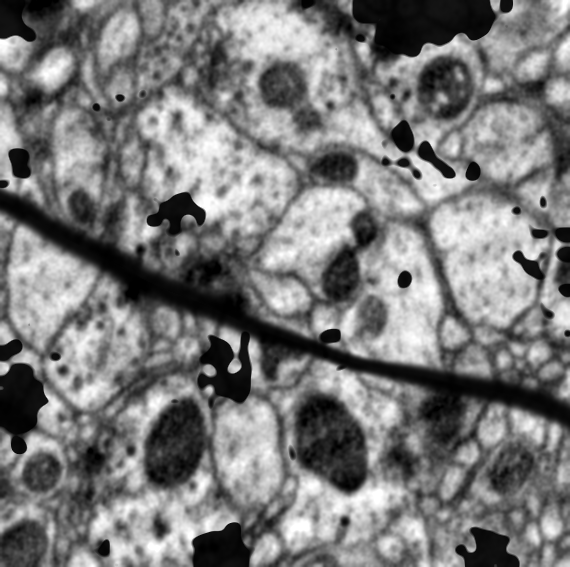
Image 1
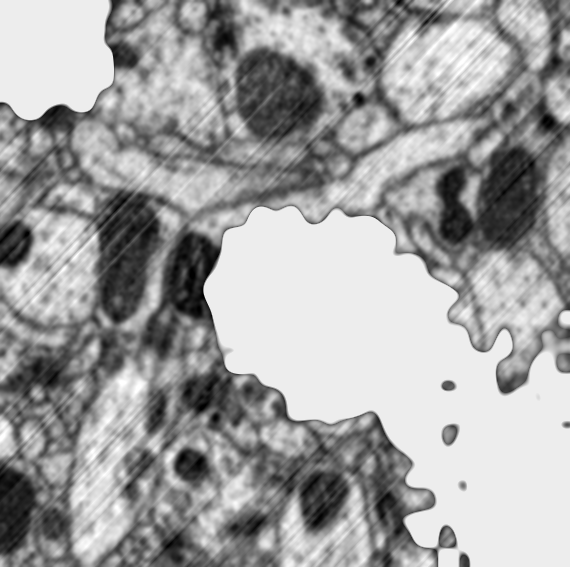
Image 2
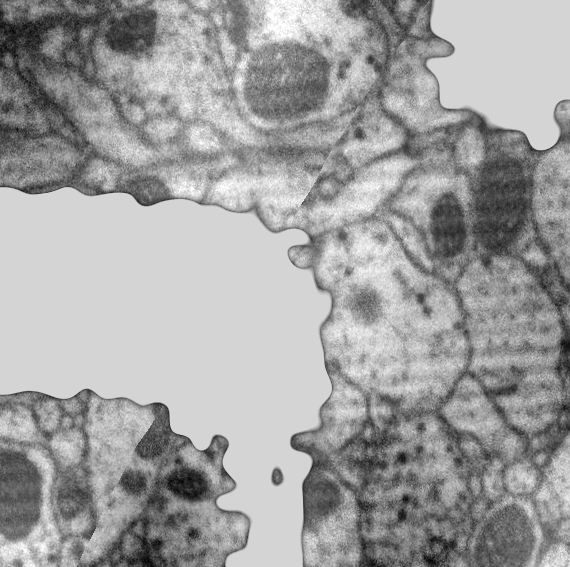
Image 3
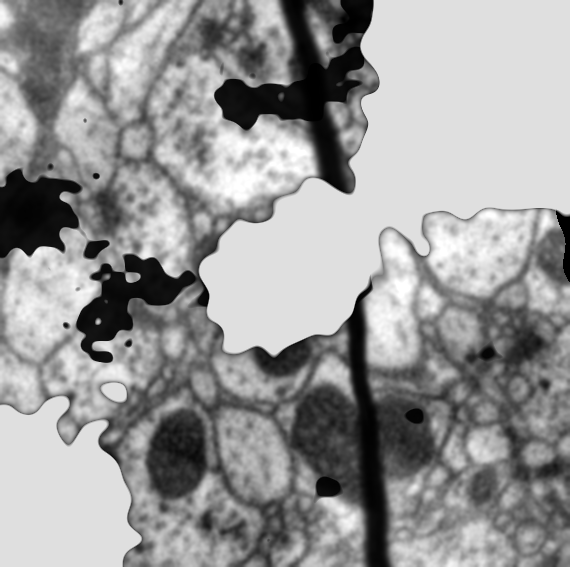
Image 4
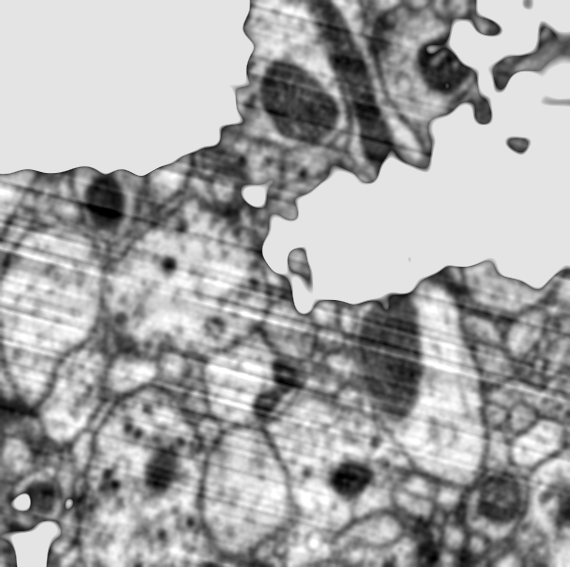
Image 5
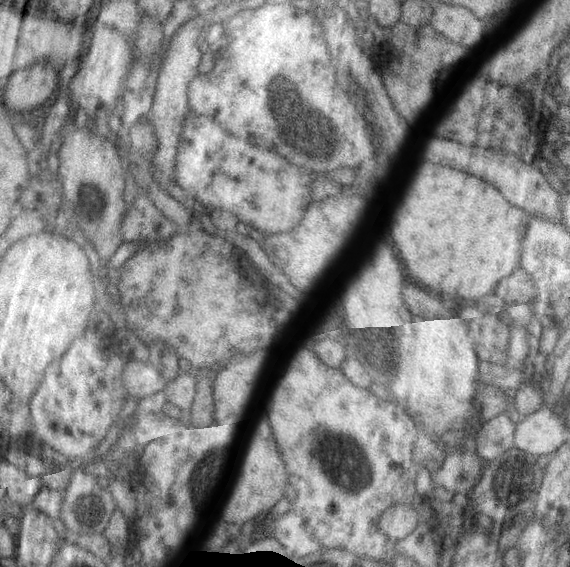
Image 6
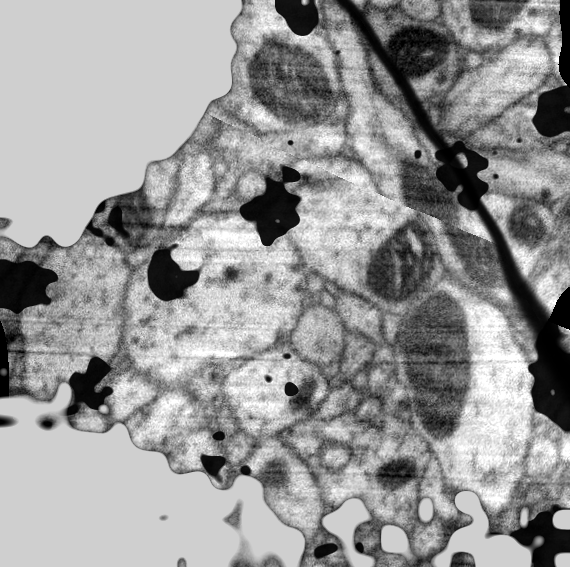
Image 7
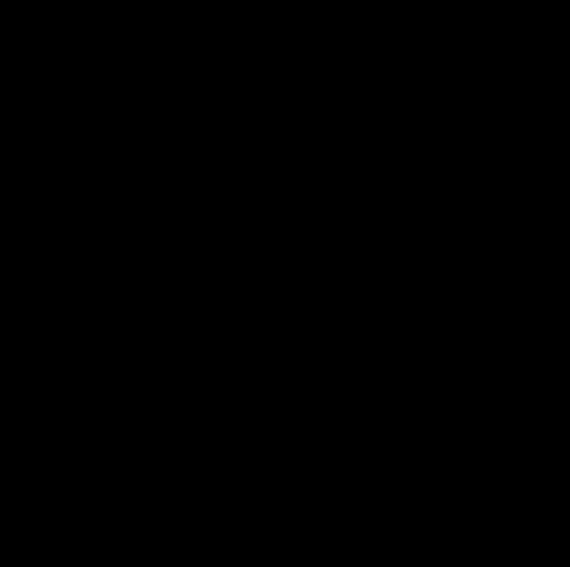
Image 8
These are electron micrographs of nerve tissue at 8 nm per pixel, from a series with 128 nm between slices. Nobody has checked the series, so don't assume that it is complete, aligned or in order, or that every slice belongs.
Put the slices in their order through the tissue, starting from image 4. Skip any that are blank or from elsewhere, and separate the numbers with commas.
4, 1, 6, 5, 7, 3, 2

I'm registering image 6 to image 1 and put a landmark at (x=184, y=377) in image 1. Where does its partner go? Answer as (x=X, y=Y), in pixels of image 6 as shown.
(x=179, y=424)

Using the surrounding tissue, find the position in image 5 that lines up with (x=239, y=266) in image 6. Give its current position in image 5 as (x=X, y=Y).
(x=236, y=246)

